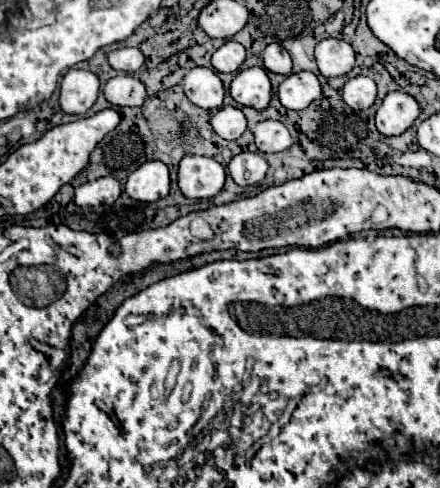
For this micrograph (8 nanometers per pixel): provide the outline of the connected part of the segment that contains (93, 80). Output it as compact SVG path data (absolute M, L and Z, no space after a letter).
M72 68L60 82L60 108L66 114L84 114L98 98L100 82L90 70Z

